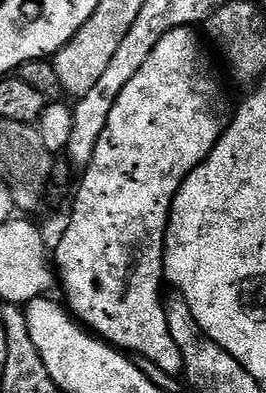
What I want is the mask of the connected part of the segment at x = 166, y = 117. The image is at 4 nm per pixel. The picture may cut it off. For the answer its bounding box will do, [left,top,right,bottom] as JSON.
[54,27,230,375]

